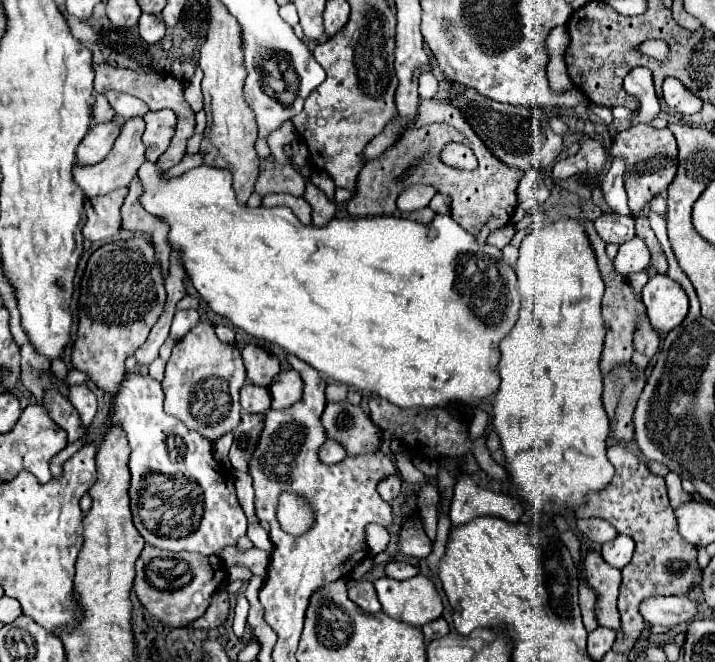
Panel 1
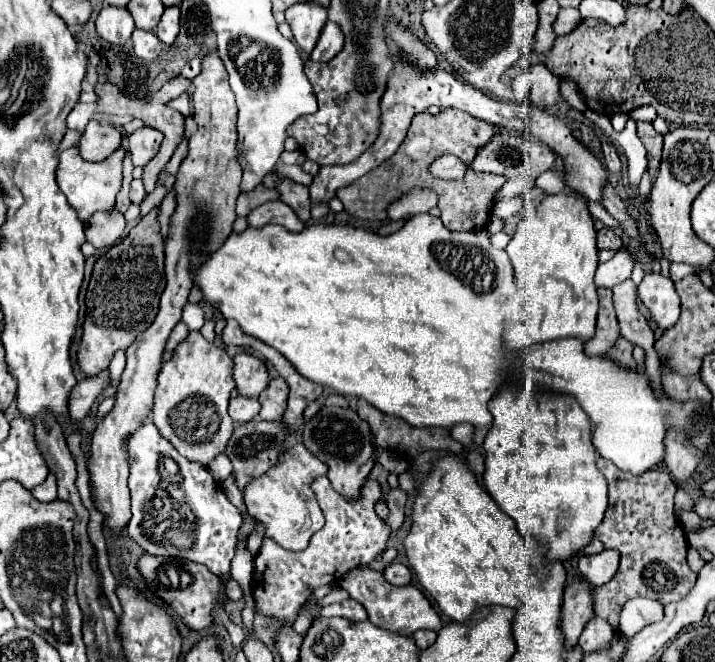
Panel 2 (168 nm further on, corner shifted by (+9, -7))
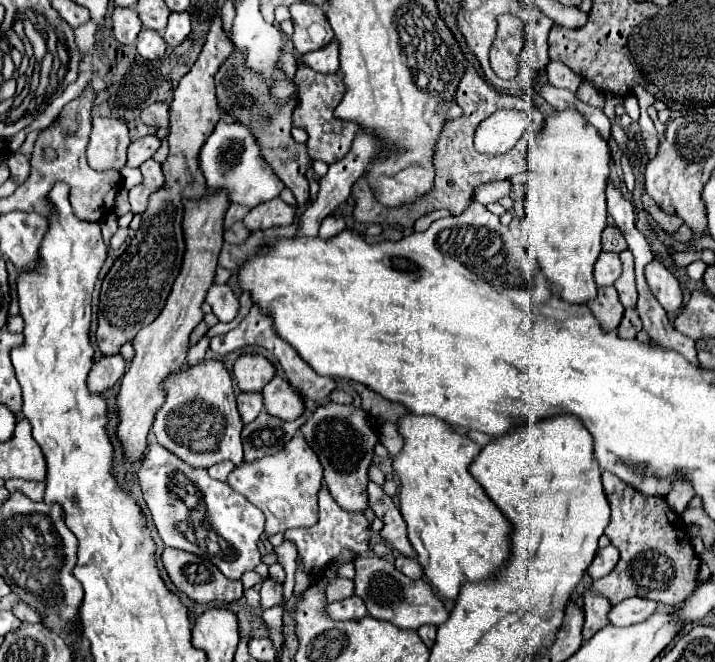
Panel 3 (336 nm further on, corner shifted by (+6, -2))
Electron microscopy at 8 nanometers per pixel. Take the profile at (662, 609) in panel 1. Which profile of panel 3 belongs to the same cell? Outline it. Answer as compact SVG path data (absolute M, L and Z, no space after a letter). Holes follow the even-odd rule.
M629 597L629 599L623 599L619 605L613 605L607 617L611 625L627 627L627 625L645 621L655 609L657 609L655 601L649 601L643 597Z

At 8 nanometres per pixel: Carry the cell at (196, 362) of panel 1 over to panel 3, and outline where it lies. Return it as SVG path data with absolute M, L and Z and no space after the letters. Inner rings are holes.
M203 361L191 369L185 367L165 381L165 389L167 401L159 409L151 429L159 445L195 469L209 469L225 459L235 465L243 461L243 423L235 407L231 375L221 361Z

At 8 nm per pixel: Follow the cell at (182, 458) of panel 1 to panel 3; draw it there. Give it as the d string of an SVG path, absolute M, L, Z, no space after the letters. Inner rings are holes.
M155 441L149 443L147 449L149 451L145 455L143 467L139 469L137 475L141 481L141 489L143 489L143 499L153 515L153 523L155 523L163 543L167 547L175 547L175 549L195 553L199 557L207 557L229 579L241 579L241 575L245 571L253 571L261 563L261 553L259 553L257 543L259 543L259 537L263 533L263 525L265 525L263 511L257 509L255 505L251 505L239 493L235 493L227 483L211 479L205 469L193 469L193 467L185 465L179 457L175 457L173 453L167 453L167 449L157 445ZM189 495L201 495L201 503L205 505L205 517L207 517L209 527L217 535L221 535L227 543L231 543L235 551L219 551L215 555L207 555L205 545L197 543L197 539L191 539L187 535L187 519L191 517L191 511L193 511L185 503L185 499Z

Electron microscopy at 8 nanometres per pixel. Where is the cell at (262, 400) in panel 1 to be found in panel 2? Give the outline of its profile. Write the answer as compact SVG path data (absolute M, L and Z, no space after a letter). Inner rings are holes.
M236 396L230 400L228 414L234 418L236 424L244 424L252 418L256 418L260 412L260 402L256 398L246 398L246 396Z

